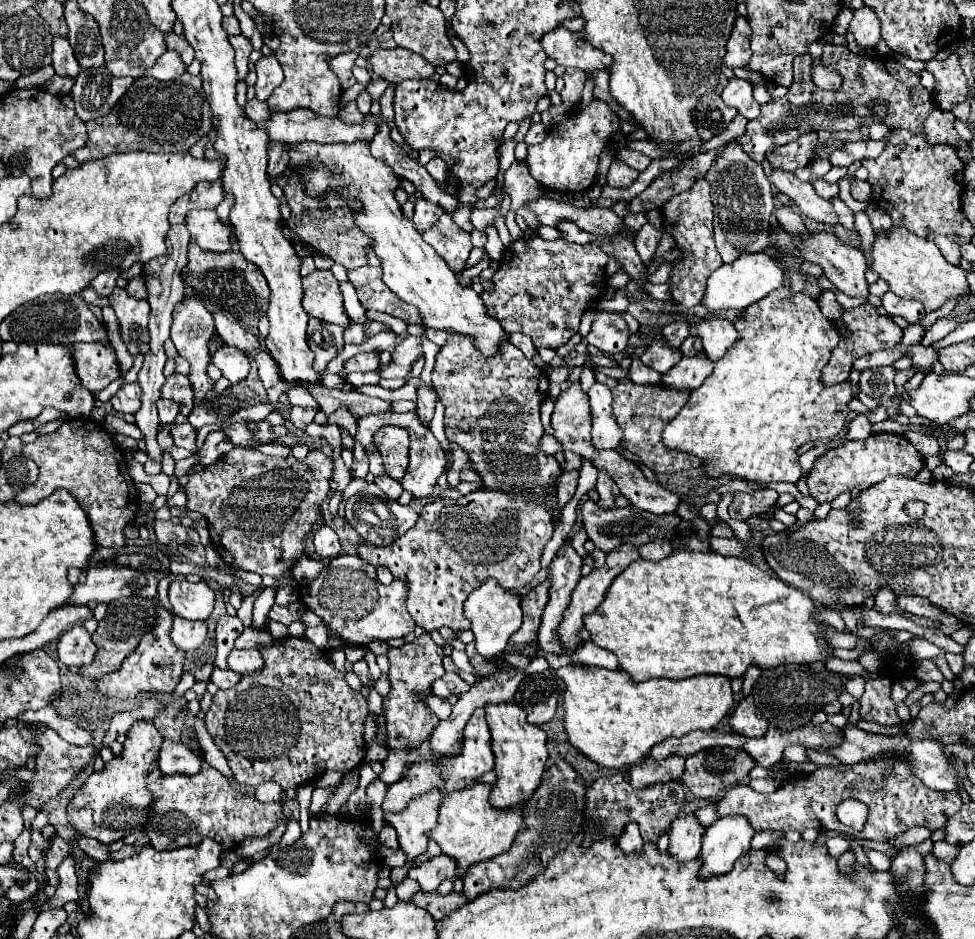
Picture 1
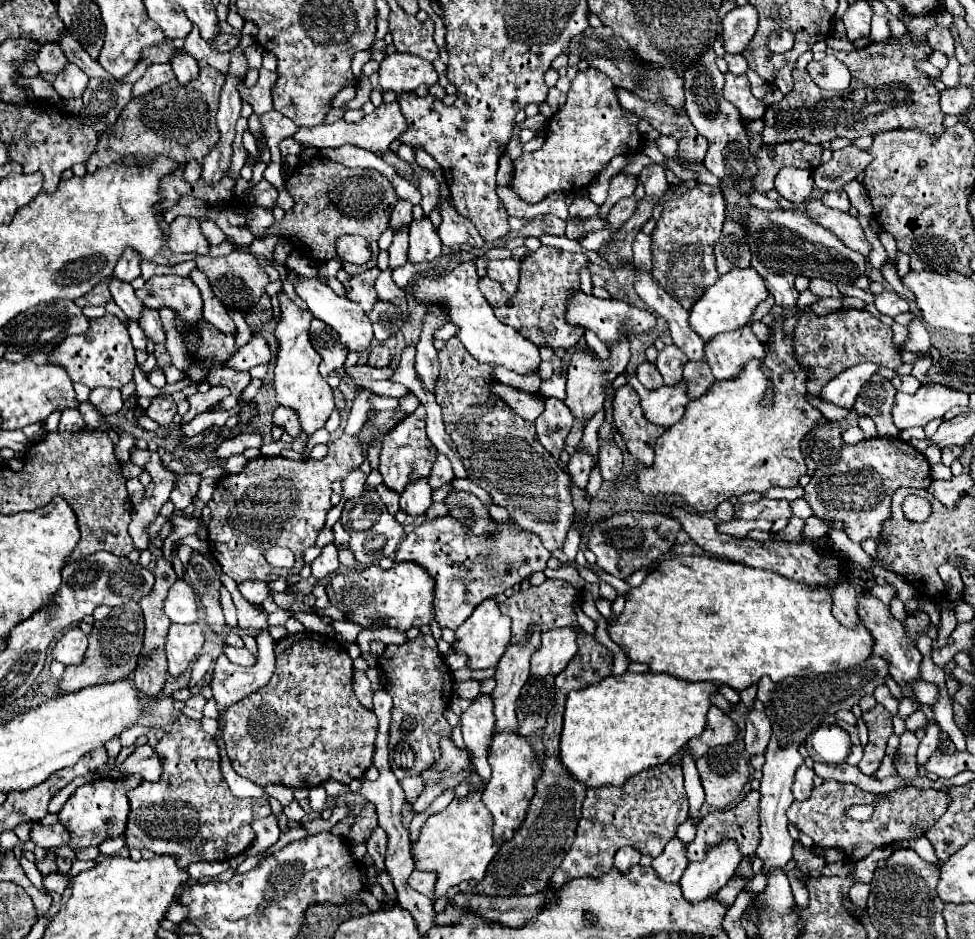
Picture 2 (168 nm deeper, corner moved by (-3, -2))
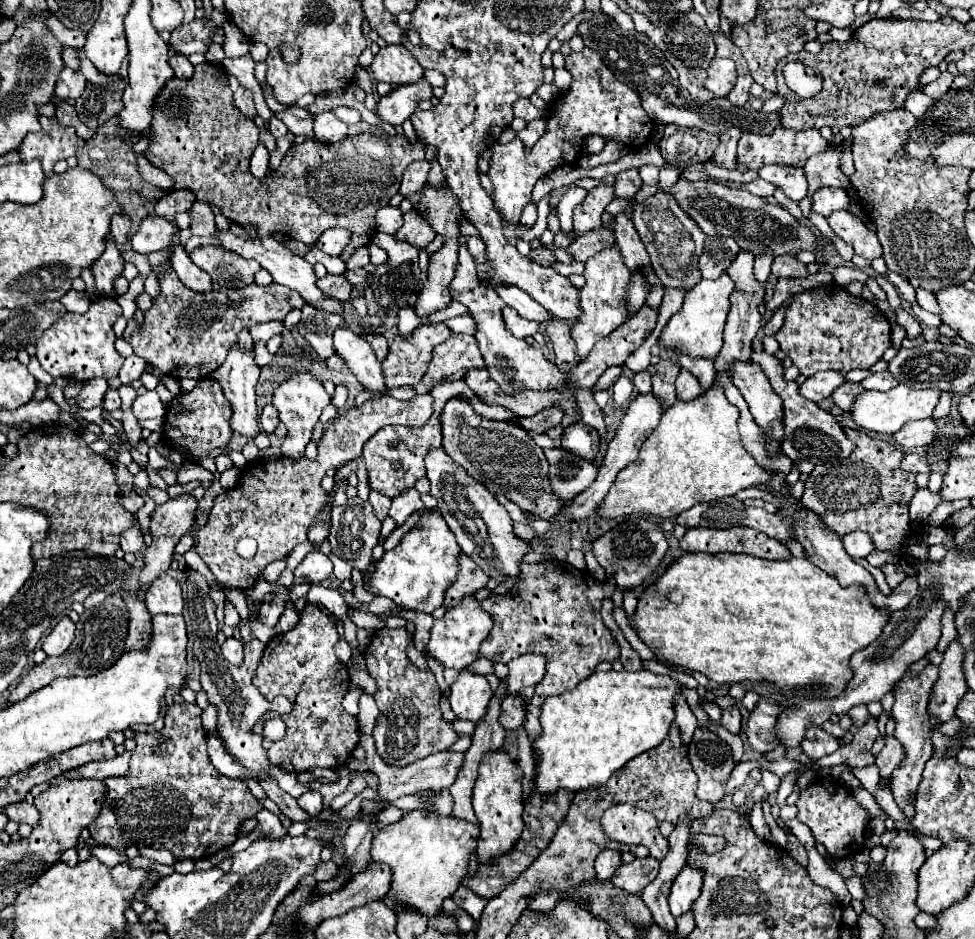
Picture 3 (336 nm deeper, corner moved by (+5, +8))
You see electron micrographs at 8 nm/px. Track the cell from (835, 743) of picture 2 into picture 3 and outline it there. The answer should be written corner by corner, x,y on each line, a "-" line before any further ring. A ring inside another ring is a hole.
810,727
800,743
804,755
810,759
820,759
824,755
830,755
838,749
838,739
828,735
822,727

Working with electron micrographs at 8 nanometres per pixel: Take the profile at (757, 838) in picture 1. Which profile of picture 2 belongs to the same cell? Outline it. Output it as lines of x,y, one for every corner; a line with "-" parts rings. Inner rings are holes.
742,878
731,879
720,891
717,893
717,899
726,905
726,907
731,907
740,893
740,891
745,887
746,881

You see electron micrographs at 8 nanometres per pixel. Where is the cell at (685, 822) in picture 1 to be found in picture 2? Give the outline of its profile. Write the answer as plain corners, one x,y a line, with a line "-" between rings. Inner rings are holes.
670,839
670,843
666,843
662,855
658,855
652,861
654,871
660,875
660,879
670,881
670,883
678,883
680,875
684,873
684,869
688,867
688,857
684,855
684,843
680,843
680,839

